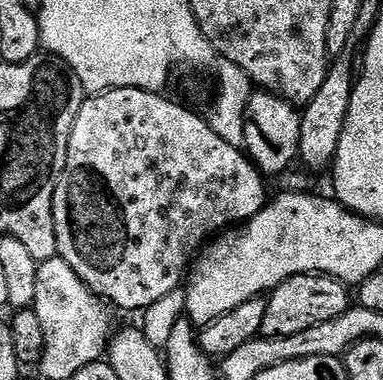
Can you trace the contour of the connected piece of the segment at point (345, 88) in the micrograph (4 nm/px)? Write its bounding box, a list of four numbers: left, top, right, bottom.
[298,48,357,171]

